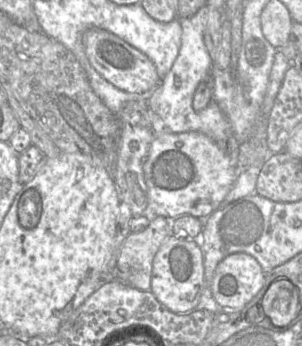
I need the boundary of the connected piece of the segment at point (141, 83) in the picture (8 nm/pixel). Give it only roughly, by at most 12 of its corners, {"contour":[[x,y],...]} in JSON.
{"contour":[[104,29],[82,36],[91,66],[128,93],[162,79],[141,51]]}

